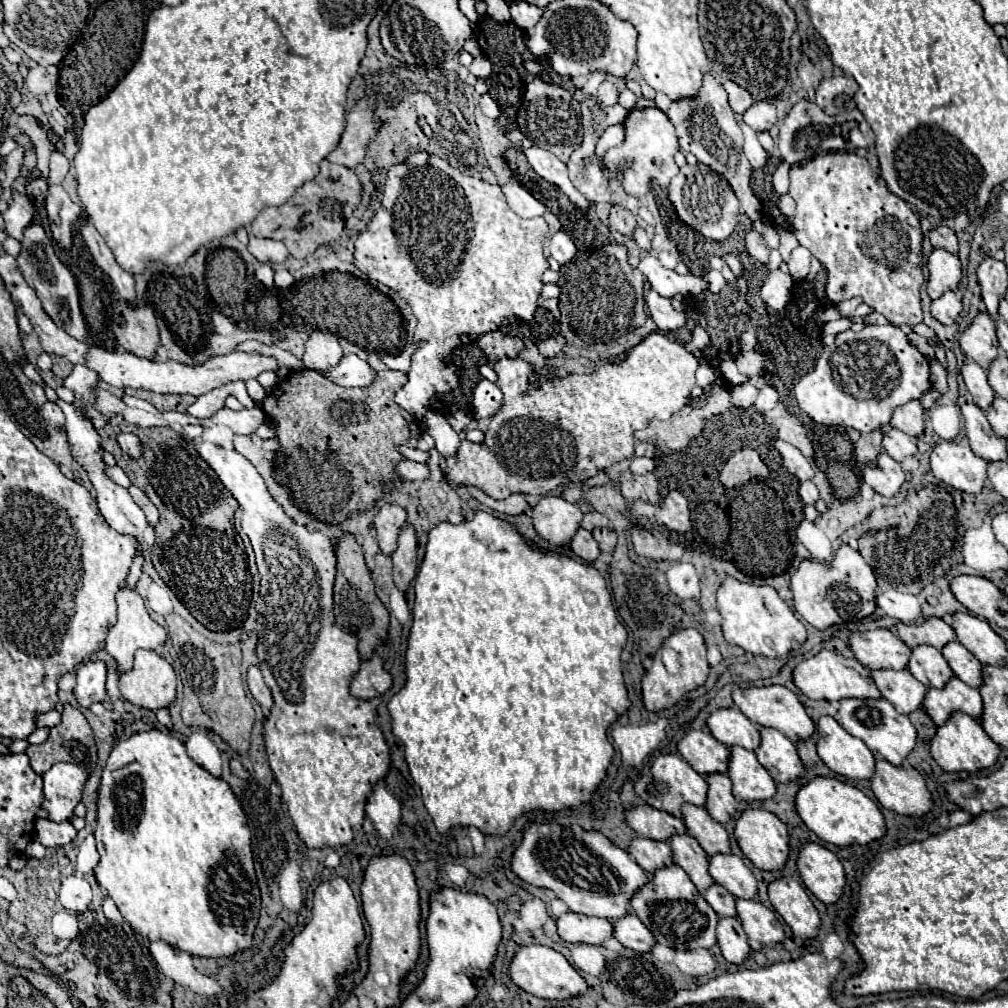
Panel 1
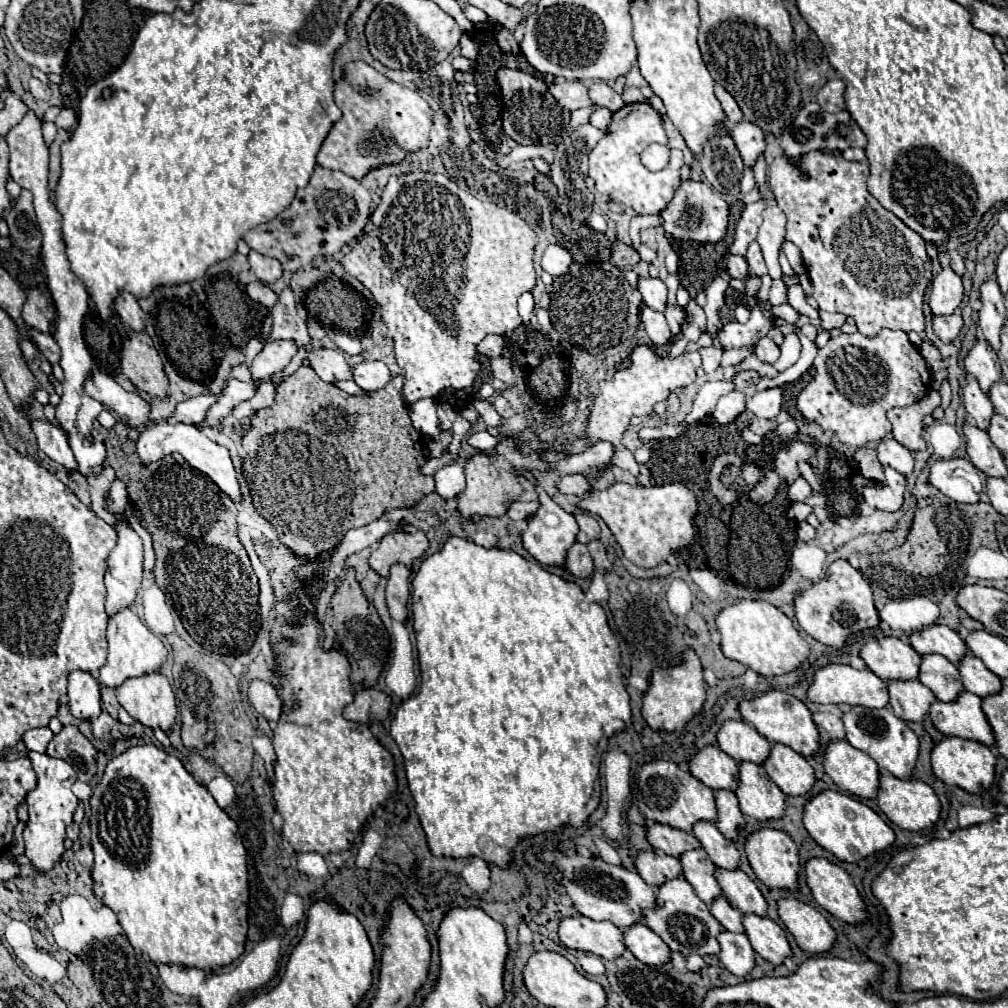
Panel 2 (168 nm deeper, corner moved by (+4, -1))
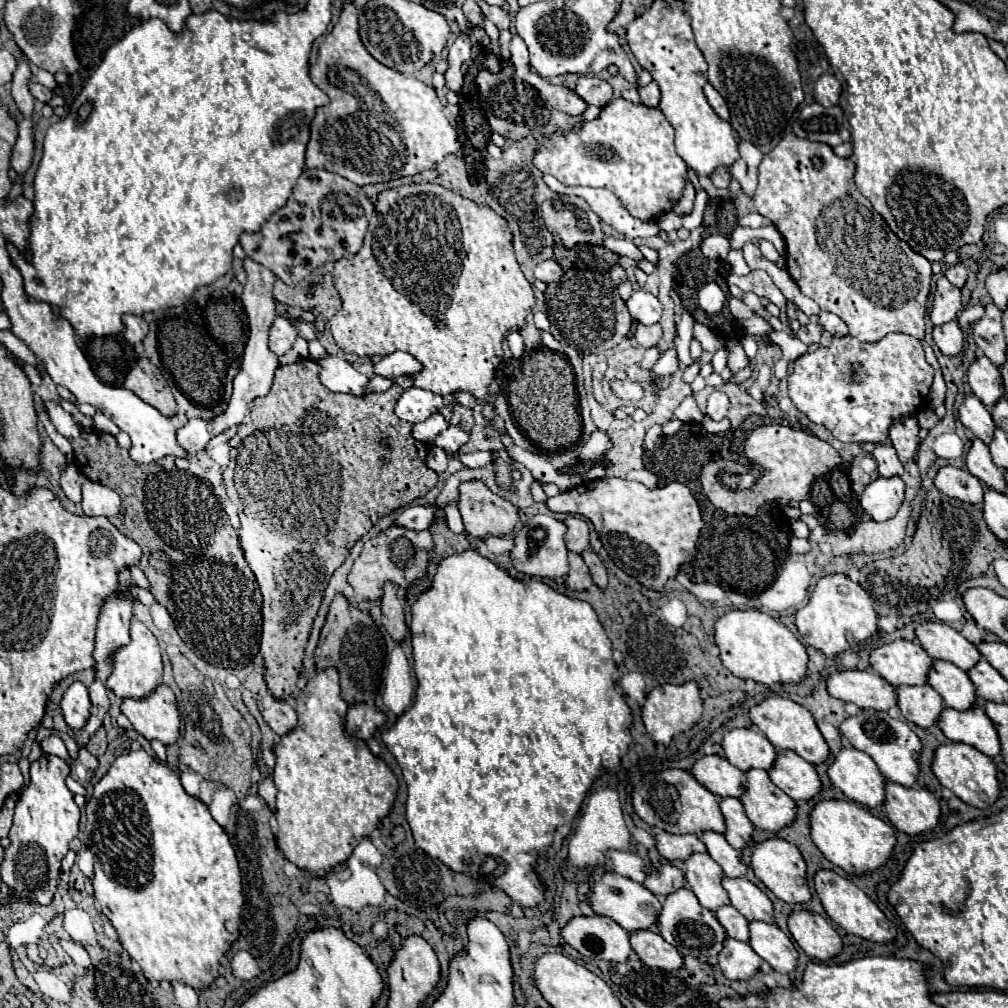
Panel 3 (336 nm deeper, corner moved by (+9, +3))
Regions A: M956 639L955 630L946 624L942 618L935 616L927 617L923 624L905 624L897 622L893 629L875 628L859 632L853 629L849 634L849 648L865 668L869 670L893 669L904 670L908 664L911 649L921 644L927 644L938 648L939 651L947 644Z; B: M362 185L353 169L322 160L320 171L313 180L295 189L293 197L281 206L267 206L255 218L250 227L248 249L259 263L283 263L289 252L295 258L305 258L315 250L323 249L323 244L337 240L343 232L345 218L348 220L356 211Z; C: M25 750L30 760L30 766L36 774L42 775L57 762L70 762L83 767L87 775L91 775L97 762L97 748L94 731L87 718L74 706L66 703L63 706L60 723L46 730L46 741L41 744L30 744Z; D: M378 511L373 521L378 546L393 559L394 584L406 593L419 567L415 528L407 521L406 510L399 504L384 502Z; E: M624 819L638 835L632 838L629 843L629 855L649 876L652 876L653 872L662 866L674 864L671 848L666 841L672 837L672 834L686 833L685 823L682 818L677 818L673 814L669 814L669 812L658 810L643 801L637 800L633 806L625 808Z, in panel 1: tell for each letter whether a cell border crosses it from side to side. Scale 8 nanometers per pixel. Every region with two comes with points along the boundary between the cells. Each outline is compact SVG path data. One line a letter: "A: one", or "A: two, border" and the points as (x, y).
A: two, border (893, 629), (893, 632), (910, 649)
B: two, border (249, 235), (279, 240), (288, 252)
C: one
D: two, border (406, 520), (399, 530), (396, 547), (390, 555)
E: two, border (638, 836), (642, 835), (665, 841)

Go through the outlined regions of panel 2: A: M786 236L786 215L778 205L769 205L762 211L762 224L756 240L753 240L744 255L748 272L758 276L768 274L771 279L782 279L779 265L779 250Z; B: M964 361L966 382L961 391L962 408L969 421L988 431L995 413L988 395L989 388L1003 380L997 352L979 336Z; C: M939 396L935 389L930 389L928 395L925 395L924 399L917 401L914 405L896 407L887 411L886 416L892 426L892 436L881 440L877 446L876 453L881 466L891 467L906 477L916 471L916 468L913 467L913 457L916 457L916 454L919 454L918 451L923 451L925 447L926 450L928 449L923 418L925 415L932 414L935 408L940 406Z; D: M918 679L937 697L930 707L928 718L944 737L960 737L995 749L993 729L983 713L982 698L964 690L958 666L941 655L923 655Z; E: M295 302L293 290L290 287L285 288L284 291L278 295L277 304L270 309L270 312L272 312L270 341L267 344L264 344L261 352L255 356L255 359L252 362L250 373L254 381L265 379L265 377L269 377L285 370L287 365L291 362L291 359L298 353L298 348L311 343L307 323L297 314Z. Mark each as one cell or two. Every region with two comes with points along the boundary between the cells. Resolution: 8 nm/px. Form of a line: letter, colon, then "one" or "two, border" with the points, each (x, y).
A: two, border (756, 239), (762, 256), (768, 273)
B: two, border (966, 374), (970, 374), (978, 386), (987, 393)
C: two, border (891, 436), (903, 445), (915, 454)
D: two, border (963, 691), (949, 702), (937, 700)
E: two, border (270, 340), (290, 338), (299, 346)

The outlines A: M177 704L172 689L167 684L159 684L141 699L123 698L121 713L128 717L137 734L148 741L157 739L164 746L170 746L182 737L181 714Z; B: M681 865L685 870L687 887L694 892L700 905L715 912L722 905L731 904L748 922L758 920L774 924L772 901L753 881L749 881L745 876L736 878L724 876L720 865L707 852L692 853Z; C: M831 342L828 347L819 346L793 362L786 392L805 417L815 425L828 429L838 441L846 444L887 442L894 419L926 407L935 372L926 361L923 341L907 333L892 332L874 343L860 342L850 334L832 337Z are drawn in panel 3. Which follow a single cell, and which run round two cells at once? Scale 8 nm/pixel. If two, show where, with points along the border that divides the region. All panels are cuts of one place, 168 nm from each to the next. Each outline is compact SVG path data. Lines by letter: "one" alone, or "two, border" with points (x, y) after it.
A: one
B: two, border (723, 875), (720, 882), (727, 894), (729, 903)
C: one

